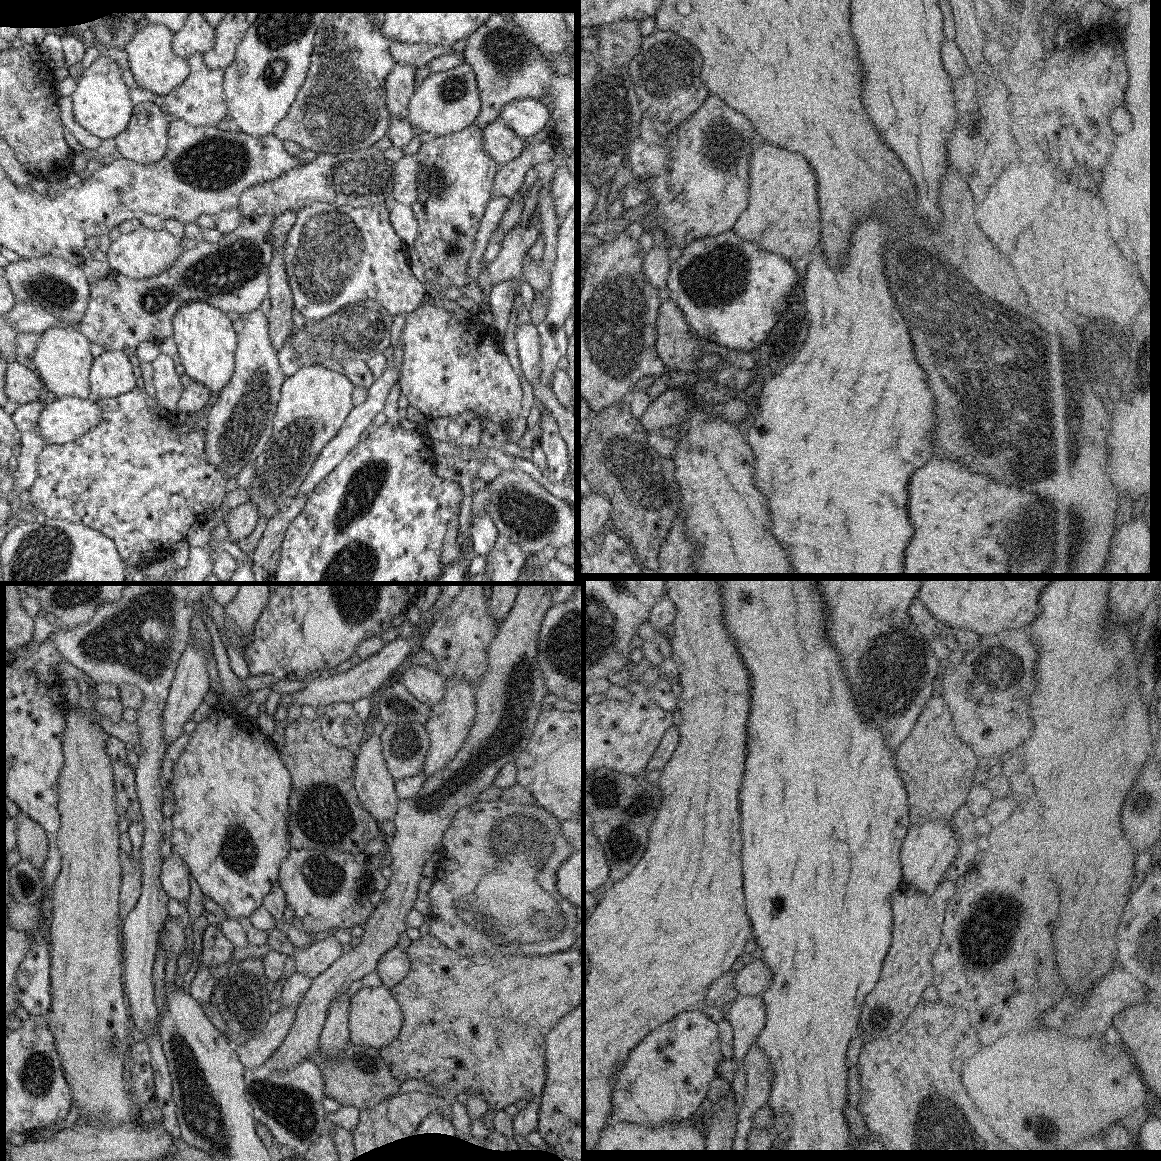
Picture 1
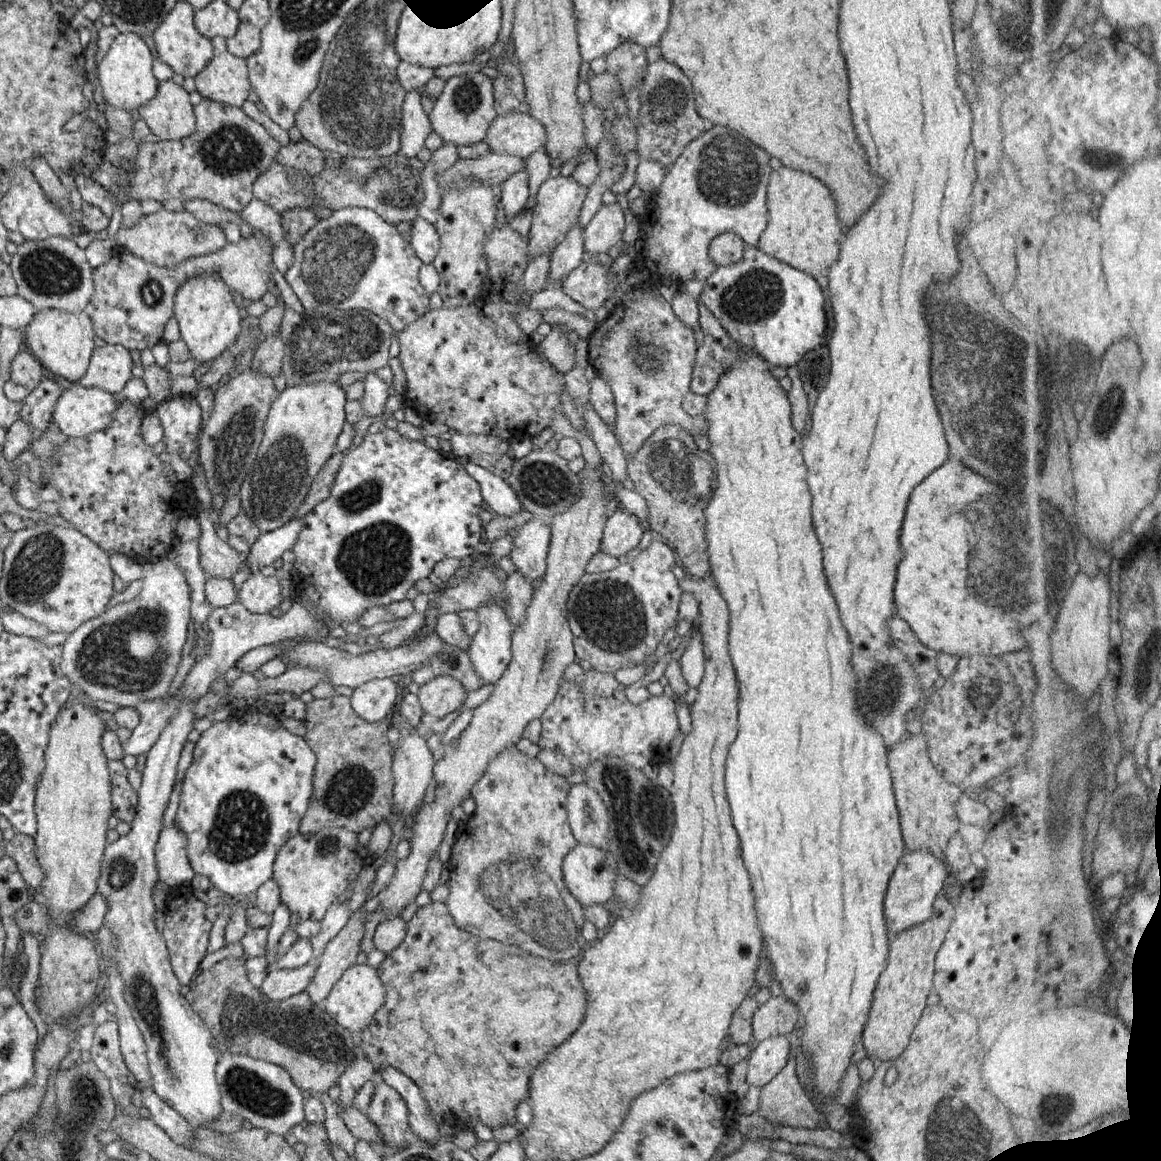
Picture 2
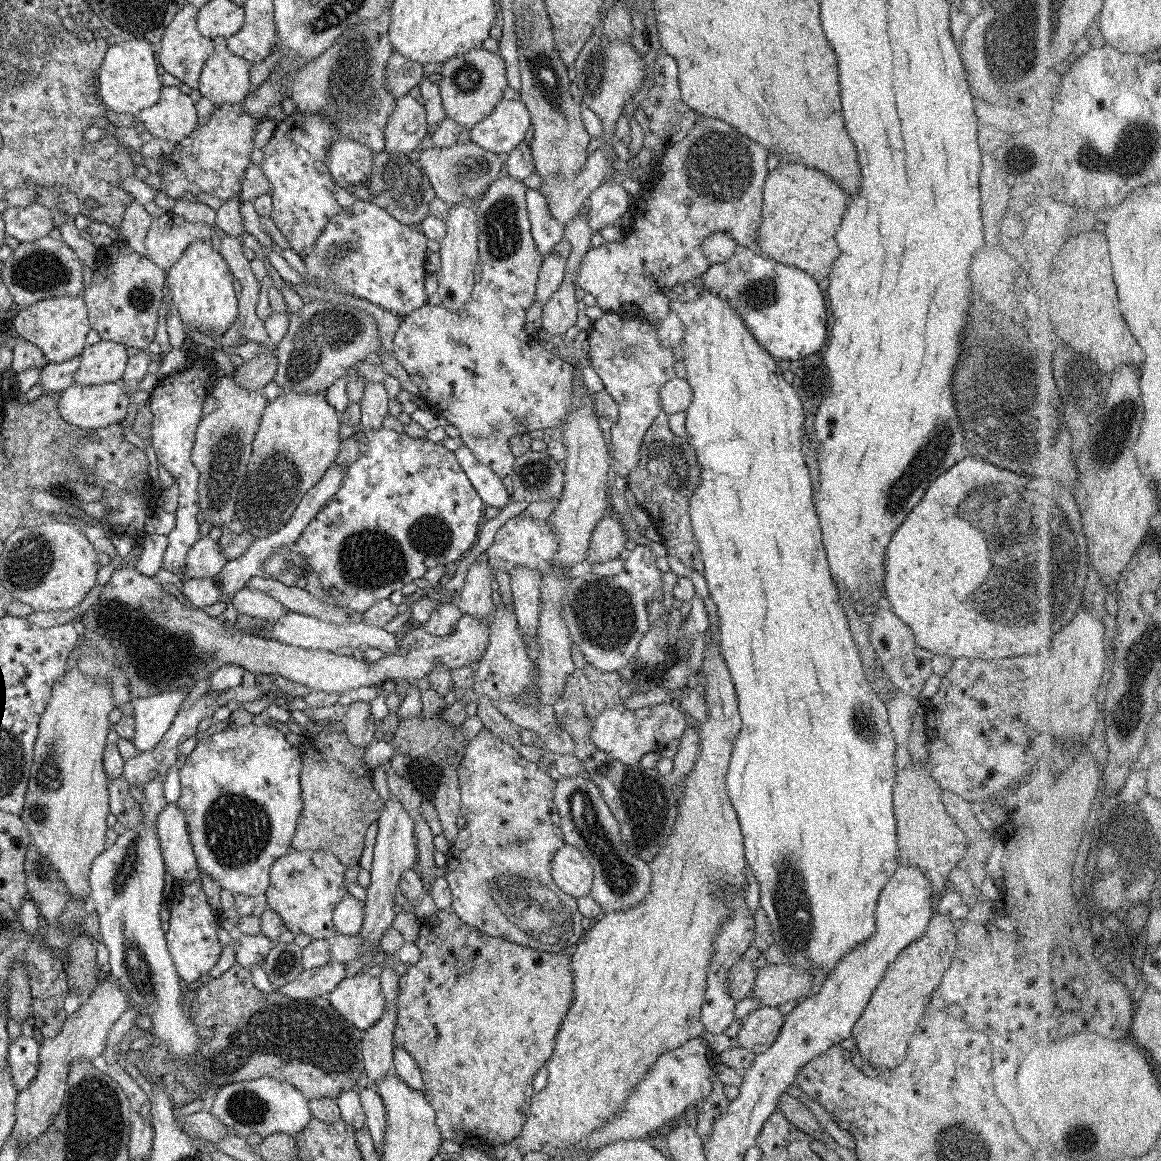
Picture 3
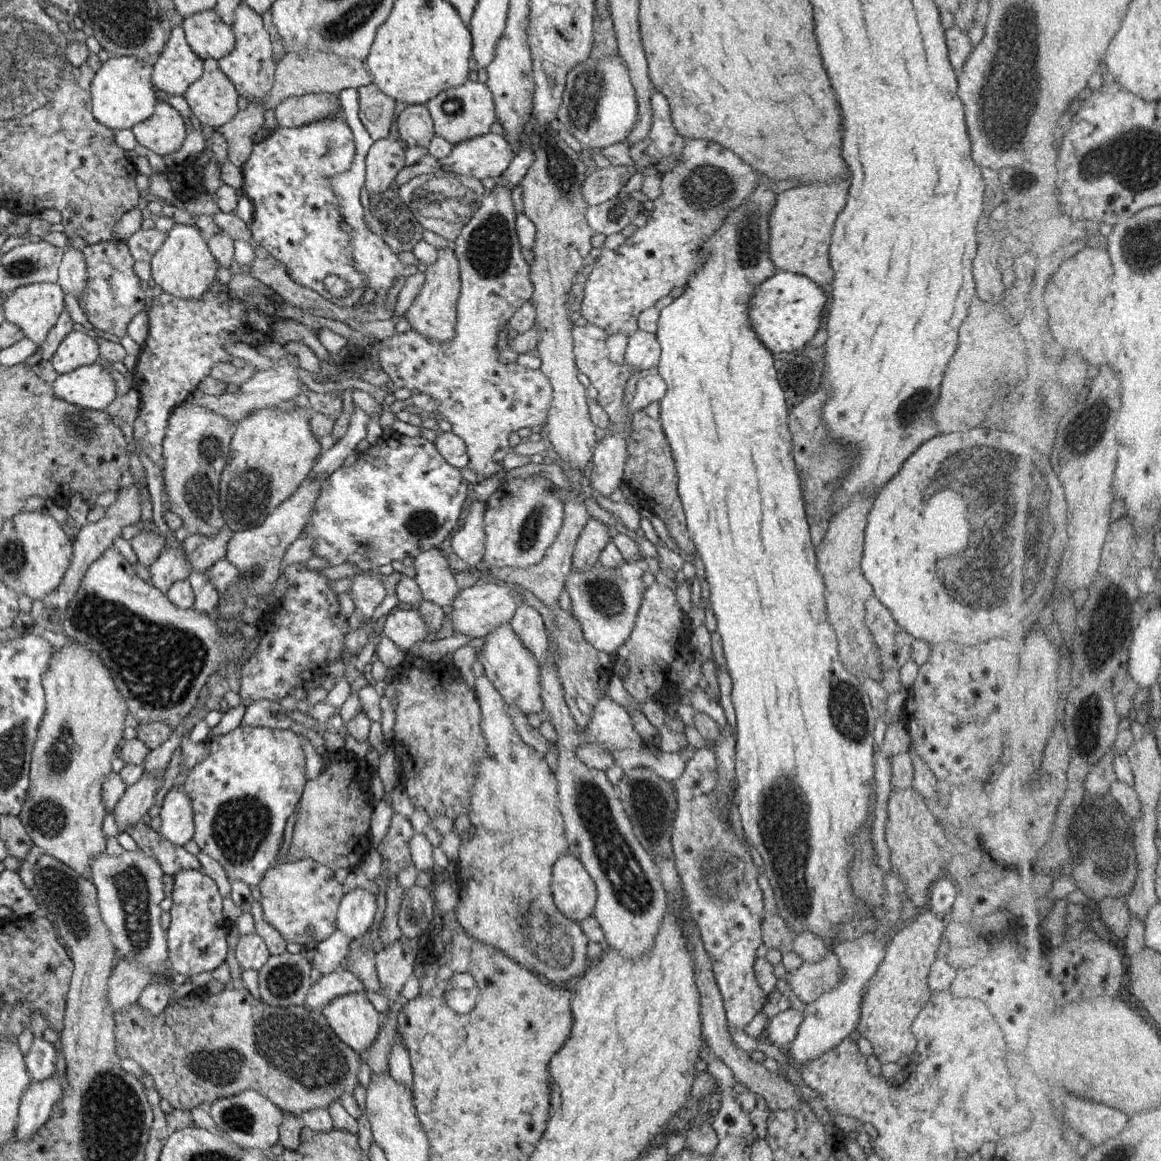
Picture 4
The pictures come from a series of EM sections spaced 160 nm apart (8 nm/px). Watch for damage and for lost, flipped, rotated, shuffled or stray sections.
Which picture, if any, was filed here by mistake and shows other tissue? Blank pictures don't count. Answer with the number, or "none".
none

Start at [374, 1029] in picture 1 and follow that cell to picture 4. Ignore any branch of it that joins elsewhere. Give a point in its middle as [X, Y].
[356, 1021]

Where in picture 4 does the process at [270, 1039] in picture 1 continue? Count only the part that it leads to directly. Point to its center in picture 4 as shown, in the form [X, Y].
[339, 983]

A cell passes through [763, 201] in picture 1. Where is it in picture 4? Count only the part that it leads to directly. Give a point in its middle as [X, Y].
[802, 215]

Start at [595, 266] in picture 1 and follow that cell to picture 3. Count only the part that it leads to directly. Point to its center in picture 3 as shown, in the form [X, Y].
[632, 367]

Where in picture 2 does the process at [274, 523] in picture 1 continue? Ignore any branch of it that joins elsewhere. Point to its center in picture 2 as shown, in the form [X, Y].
[321, 485]

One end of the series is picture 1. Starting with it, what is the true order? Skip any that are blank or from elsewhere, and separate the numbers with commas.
1, 2, 3, 4

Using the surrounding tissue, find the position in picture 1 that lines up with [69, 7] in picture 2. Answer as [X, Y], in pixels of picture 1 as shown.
[45, 33]

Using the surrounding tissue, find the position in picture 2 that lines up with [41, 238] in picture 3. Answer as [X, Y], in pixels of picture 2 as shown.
[44, 236]

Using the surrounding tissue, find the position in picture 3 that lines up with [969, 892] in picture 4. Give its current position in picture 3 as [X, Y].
[981, 912]

